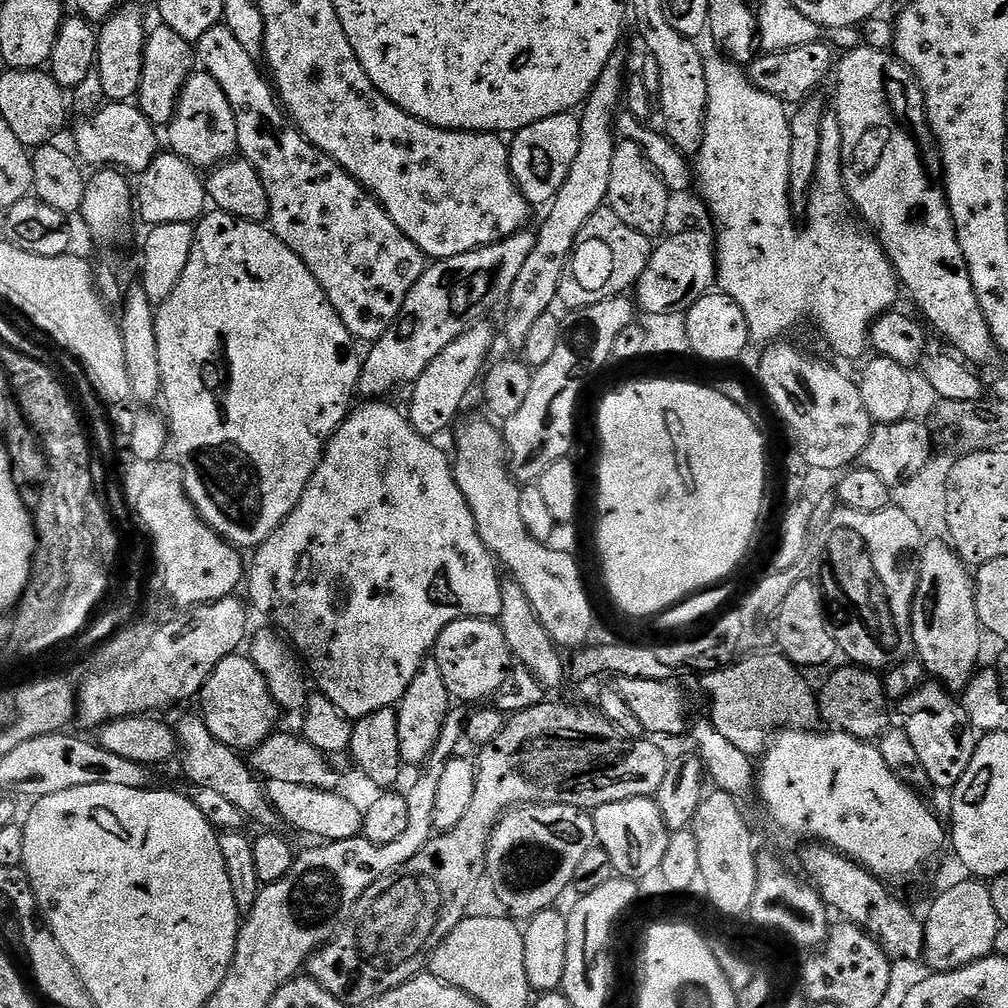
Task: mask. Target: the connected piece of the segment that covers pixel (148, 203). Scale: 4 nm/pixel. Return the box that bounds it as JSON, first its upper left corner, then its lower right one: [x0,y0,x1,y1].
[138,150,209,226]

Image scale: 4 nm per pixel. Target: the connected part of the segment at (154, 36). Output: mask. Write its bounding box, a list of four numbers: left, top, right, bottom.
[138,26,198,126]

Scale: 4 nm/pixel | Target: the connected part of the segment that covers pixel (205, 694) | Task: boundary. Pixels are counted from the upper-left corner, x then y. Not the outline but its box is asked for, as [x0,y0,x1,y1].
[199,654,278,750]

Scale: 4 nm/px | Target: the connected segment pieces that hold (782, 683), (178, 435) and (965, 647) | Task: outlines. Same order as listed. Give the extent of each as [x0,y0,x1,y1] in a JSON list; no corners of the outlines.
[[703,650,818,758],[156,210,362,550],[912,543,982,694]]

